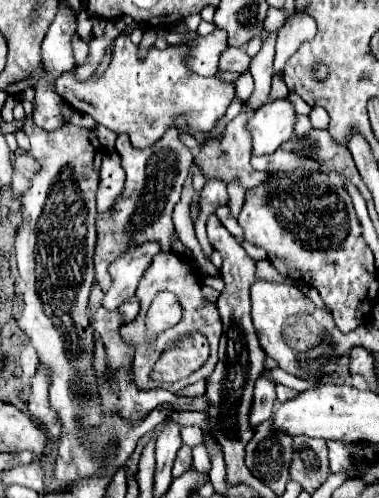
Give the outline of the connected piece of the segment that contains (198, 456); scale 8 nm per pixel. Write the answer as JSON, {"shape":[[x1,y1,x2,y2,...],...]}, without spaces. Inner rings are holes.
{"shape":[[199,444,193,448,193,466,199,472,204,472,204,474,209,474,211,468,211,462,208,456,208,452,204,444]]}

